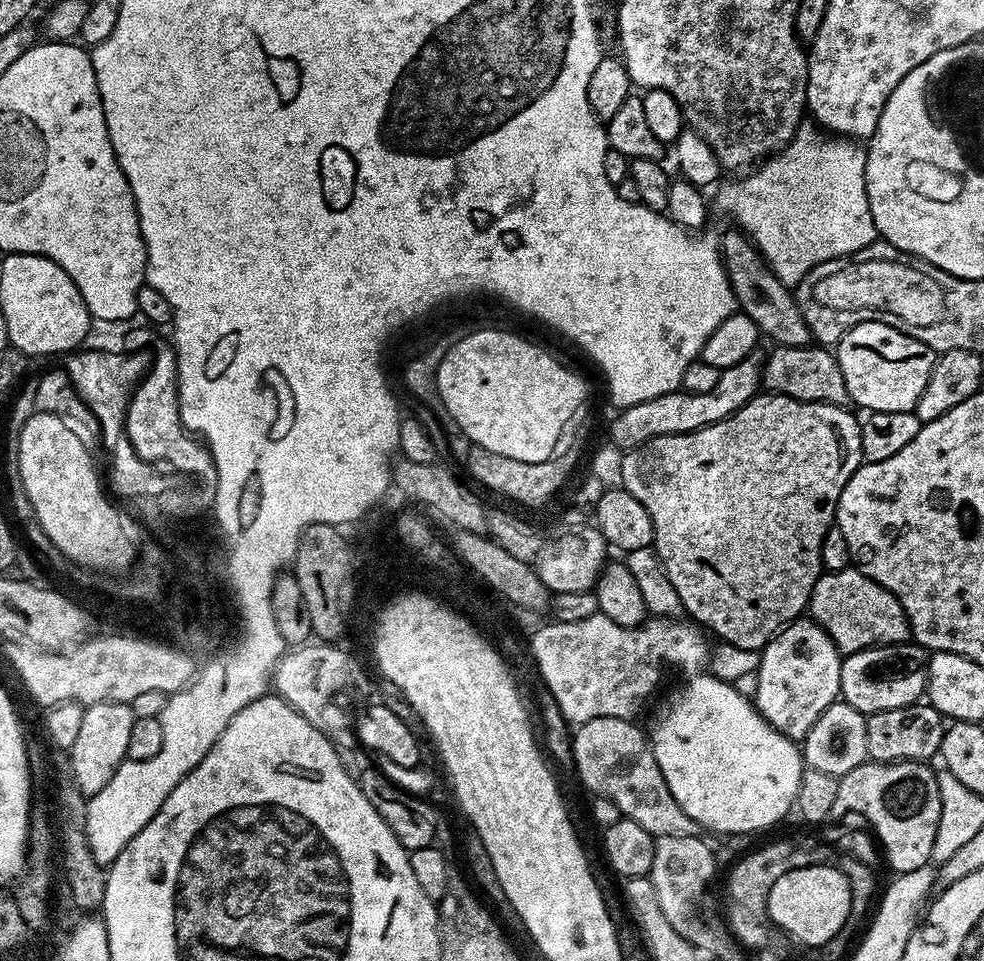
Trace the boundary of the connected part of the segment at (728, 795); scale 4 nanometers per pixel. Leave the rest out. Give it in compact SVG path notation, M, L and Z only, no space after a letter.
M696 674L676 696L672 709L650 728L650 743L658 770L666 778L674 802L701 829L740 836L743 832L760 832L772 828L787 812L793 811L800 779L806 767L797 741L784 736L760 716L755 703L739 692L736 684L728 684L711 674Z

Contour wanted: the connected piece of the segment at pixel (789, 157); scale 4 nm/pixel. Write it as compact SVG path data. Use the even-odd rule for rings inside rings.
M804 122L791 142L767 157L753 176L737 184L721 183L716 204L752 239L772 273L783 284L795 286L814 266L877 243L866 194L867 161L867 151L855 139L827 134L815 123Z

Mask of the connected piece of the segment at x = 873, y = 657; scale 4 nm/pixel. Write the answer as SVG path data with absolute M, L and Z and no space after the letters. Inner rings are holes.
M915 642L882 644L861 652L847 653L840 661L840 696L843 703L854 706L854 710L871 714L878 710L898 710L898 706L910 706L925 695L928 687L929 653Z

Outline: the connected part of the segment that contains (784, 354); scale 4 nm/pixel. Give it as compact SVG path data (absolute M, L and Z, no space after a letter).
M776 346L767 353L764 362L762 384L769 393L789 396L801 402L818 402L819 404L849 403L846 390L846 378L842 378L842 366L838 366L835 355L827 347L809 346L807 348L785 348Z

